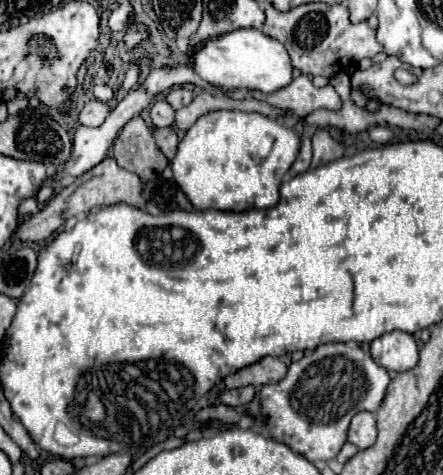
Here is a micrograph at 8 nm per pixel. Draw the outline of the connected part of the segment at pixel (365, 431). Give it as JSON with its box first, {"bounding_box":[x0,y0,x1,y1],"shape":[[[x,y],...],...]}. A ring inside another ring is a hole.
{"bounding_box":[349,412,377,450],"shape":[[[359,412],[353,420],[351,420],[351,428],[349,428],[349,442],[355,444],[359,450],[369,448],[377,438],[377,428],[375,428],[375,414],[371,412]]]}

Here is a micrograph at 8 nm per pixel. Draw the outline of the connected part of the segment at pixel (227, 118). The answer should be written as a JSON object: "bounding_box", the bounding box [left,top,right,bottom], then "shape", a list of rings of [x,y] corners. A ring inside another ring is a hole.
{"bounding_box":[171,110,299,212],"shape":[[[217,110],[201,116],[179,142],[177,154],[171,162],[175,182],[181,184],[181,190],[197,210],[229,210],[243,212],[249,208],[271,208],[279,202],[279,186],[299,152],[299,136],[257,112],[231,112]]]}

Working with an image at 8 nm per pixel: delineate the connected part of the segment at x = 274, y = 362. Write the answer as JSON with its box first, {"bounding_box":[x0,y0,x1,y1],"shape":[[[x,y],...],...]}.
{"bounding_box":[225,356,287,388],"shape":[[[265,356],[255,364],[249,364],[247,368],[241,368],[239,372],[233,372],[225,378],[225,388],[239,388],[239,386],[263,386],[263,384],[275,384],[287,374],[287,364],[283,362],[281,372],[281,358],[277,356]]]}

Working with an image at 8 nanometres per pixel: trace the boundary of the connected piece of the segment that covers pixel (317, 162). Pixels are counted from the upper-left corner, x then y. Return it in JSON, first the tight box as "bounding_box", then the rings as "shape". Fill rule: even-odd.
{"bounding_box":[311,130,345,170],"shape":[[[317,130],[315,136],[313,136],[313,158],[311,158],[311,170],[321,166],[321,164],[327,164],[331,160],[337,160],[341,158],[345,152],[345,148],[335,142],[327,130]]]}

